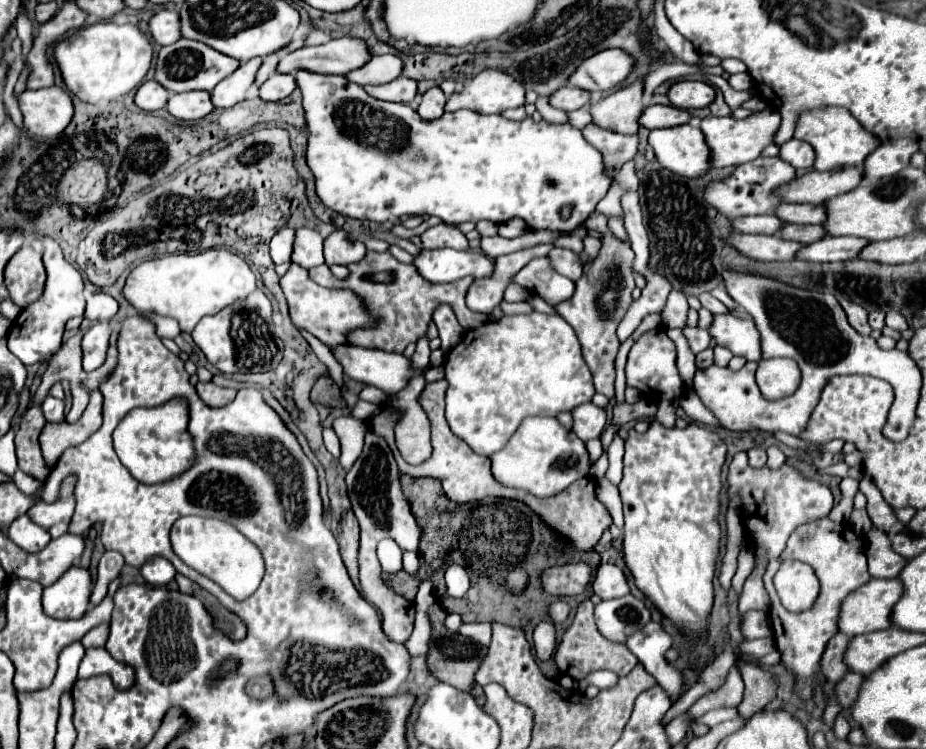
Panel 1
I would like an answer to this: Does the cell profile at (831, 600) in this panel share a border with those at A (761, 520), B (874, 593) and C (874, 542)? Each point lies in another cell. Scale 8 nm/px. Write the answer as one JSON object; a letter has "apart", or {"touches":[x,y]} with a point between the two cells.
{"A":{"touches":[791,532]},"B":{"touches":[844,599]},"C":{"touches":[866,558]}}

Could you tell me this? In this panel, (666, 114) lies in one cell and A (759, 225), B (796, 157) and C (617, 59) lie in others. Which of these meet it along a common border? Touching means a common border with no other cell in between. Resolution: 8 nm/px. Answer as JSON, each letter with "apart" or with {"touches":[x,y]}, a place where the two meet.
{"A":"apart","B":"apart","C":"apart"}

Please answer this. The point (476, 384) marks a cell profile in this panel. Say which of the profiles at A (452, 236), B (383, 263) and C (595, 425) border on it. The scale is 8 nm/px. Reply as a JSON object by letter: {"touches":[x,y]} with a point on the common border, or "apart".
{"A":"apart","B":{"touches":[479,326]},"C":{"touches":[581,404]}}

